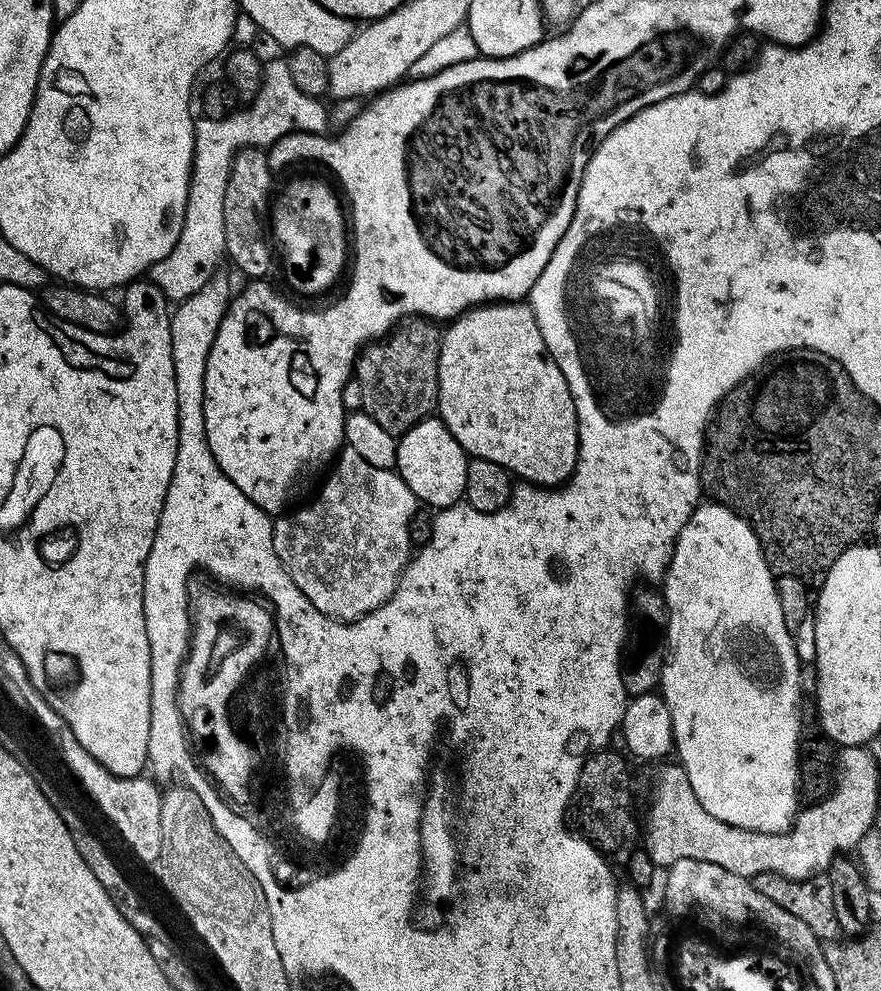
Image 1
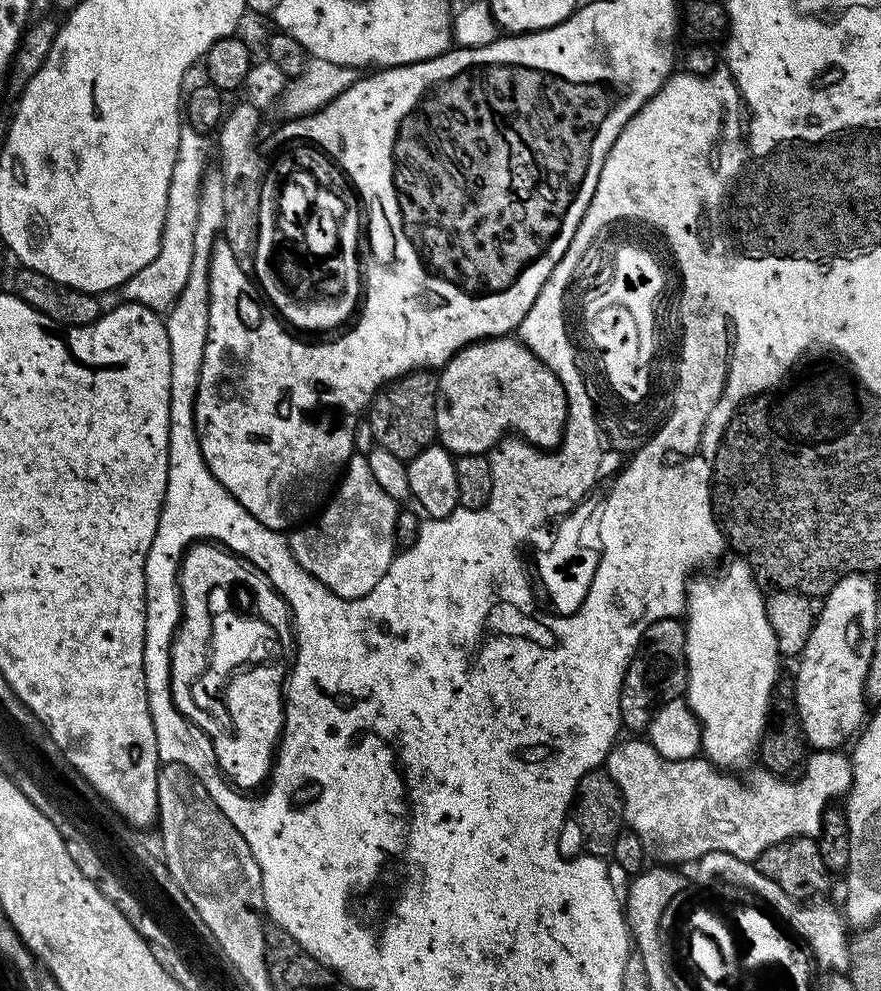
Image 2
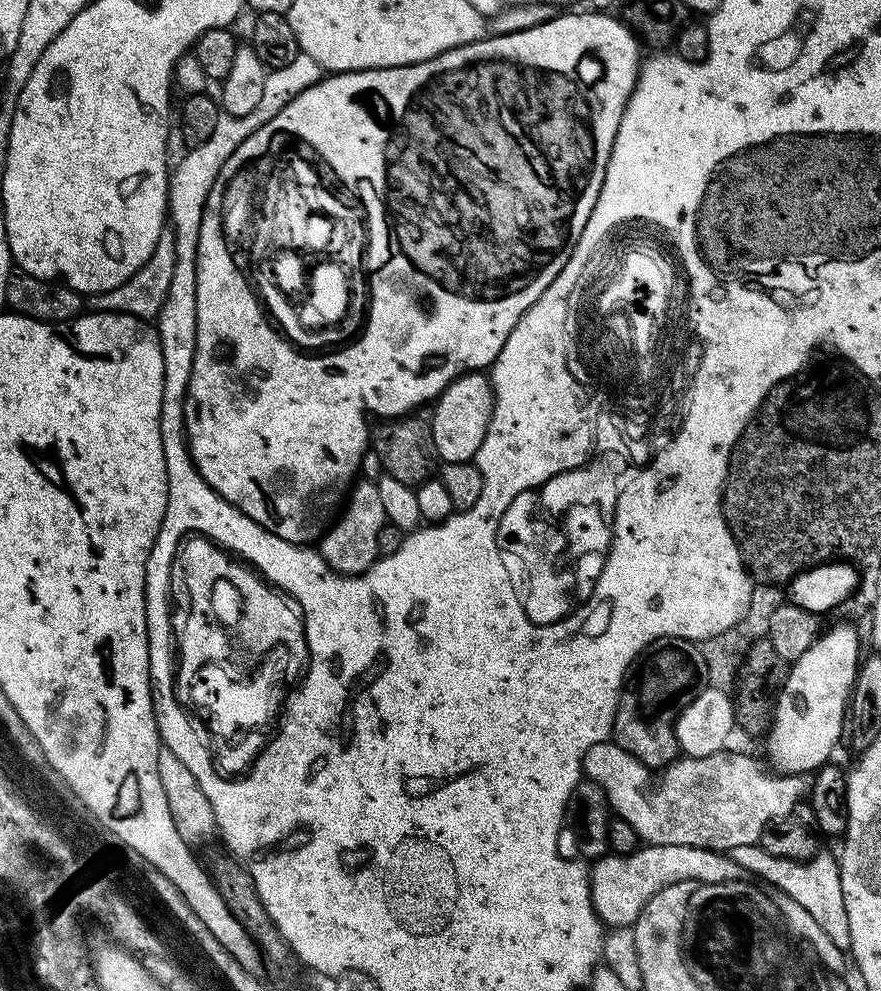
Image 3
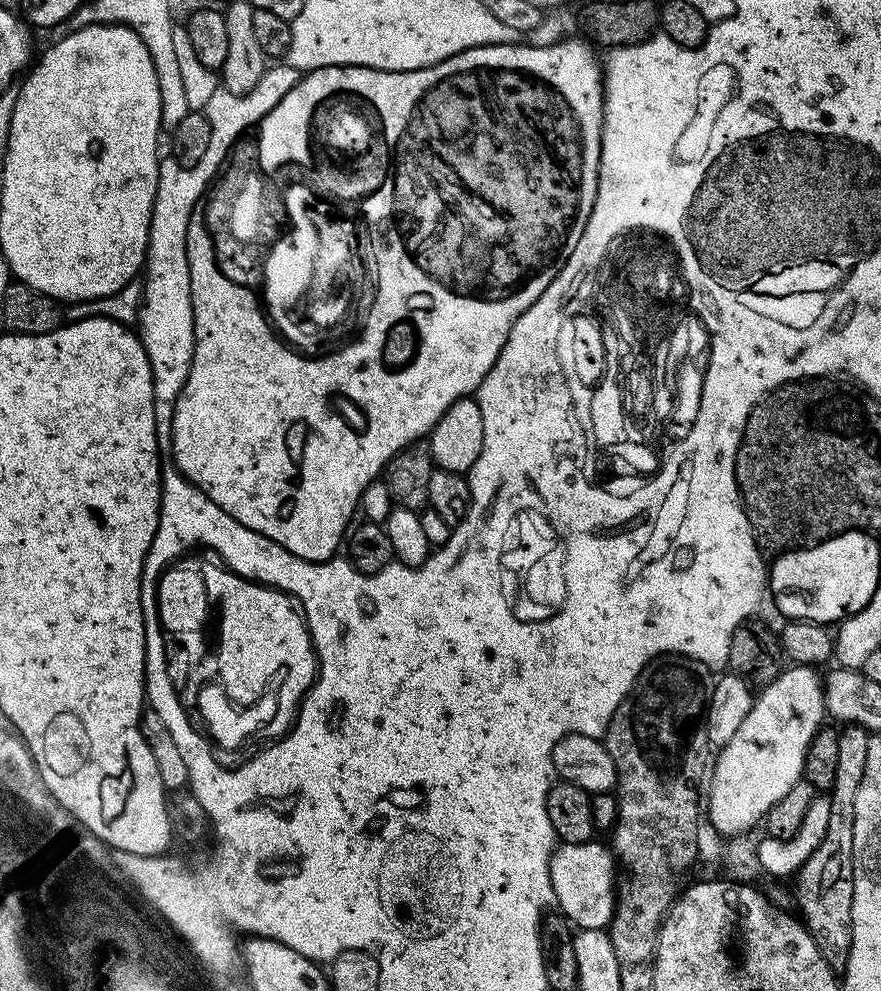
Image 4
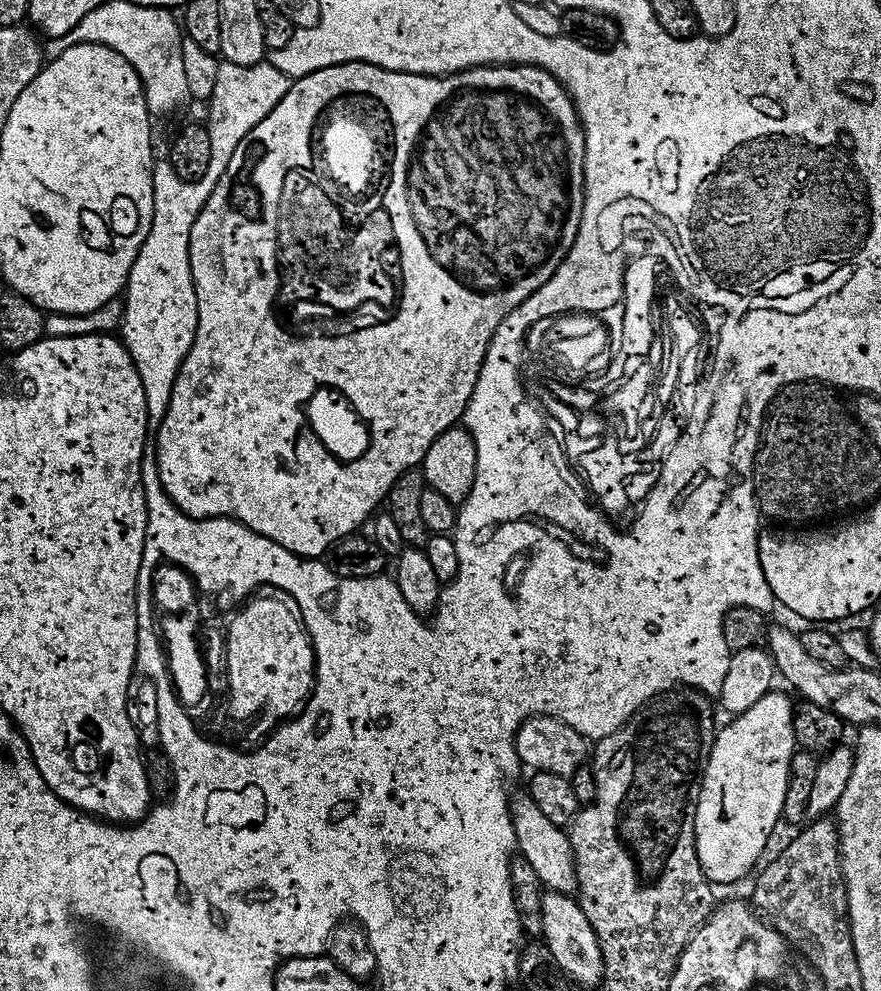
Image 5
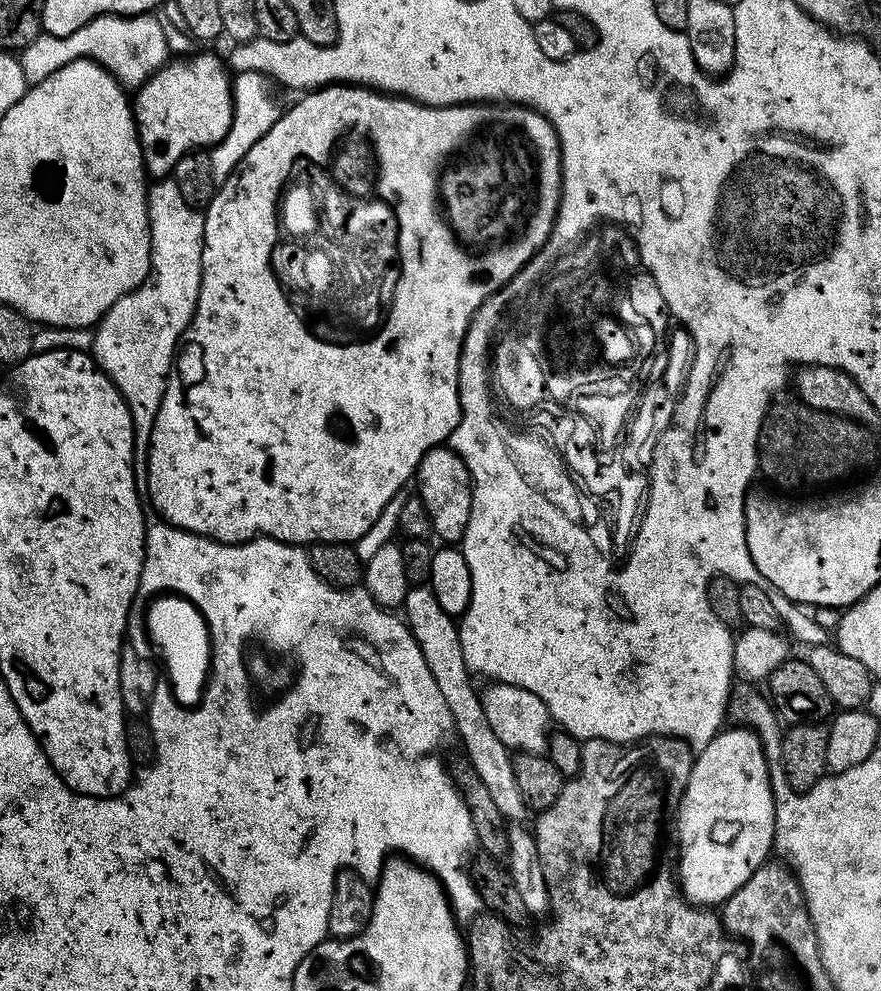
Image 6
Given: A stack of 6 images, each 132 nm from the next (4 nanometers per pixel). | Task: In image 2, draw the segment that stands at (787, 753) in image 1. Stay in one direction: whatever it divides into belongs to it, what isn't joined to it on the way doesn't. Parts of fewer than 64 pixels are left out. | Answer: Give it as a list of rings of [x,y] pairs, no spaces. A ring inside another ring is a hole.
[[[732,558],[725,568],[717,570],[713,576],[697,575],[688,586],[688,603],[686,605],[686,619],[683,621],[684,637],[686,638],[686,666],[688,667],[688,686],[686,689],[686,699],[690,710],[698,718],[700,723],[700,746],[703,755],[711,760],[717,768],[721,770],[733,770],[748,755],[757,751],[760,737],[764,734],[764,729],[770,720],[770,708],[768,712],[768,703],[772,700],[772,691],[776,688],[776,675],[780,672],[780,663],[782,657],[778,650],[778,642],[774,638],[774,630],[770,630],[770,618],[766,618],[766,606],[764,605],[765,593],[756,578],[752,574],[752,567],[739,558]]]

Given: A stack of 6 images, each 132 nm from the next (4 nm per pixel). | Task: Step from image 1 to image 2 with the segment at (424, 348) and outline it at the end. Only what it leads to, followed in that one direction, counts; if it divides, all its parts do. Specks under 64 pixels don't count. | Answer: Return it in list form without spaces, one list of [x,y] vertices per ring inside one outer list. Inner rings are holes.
[[[417,370],[385,384],[366,409],[366,417],[373,431],[375,447],[390,450],[394,458],[409,461],[436,440],[436,395],[440,389],[437,373]]]

